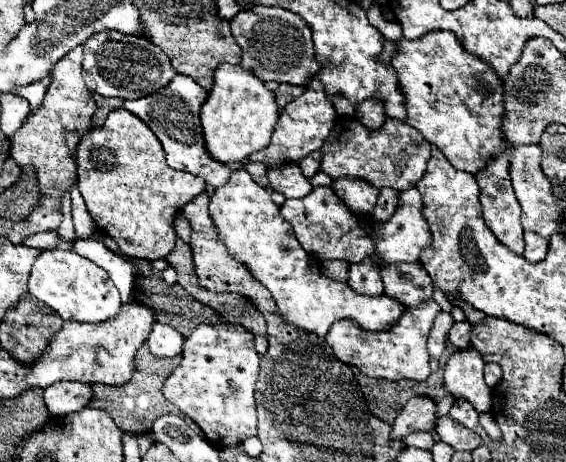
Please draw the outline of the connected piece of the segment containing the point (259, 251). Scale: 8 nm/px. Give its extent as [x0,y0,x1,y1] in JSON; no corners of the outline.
[210,169,404,337]

